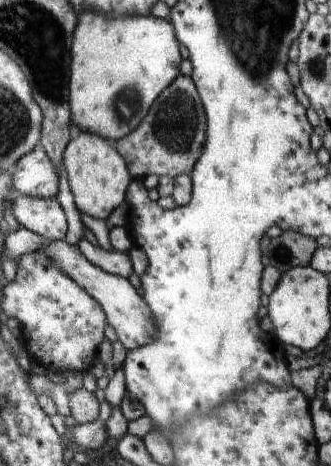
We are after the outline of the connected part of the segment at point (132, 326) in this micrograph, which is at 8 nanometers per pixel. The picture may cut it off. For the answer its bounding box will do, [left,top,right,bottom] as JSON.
[43,240,158,351]

